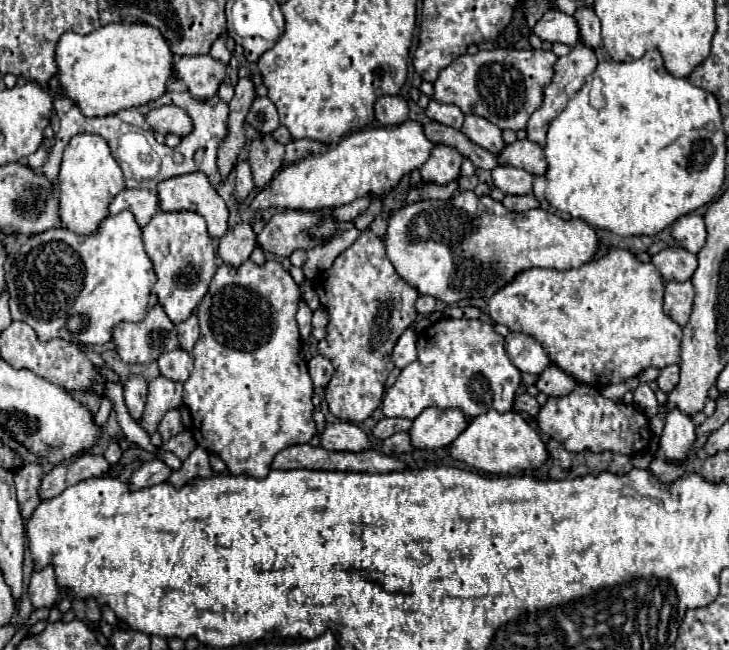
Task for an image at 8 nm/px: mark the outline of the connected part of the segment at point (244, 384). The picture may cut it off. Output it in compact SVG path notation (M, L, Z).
M247 260L241 264L241 270L221 264L209 292L197 306L201 336L191 350L195 370L183 386L183 404L191 410L193 422L189 430L197 446L221 456L231 474L265 478L277 452L295 444L307 444L317 434L311 402L313 382L307 372L307 362L301 358L301 340L295 320L299 298L299 286L279 262L269 260L265 266L257 266Z

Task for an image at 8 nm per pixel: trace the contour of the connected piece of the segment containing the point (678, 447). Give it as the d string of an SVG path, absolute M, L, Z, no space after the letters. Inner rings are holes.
M671 410L665 416L665 428L659 446L667 462L685 462L695 438L695 424L689 416L681 414L679 410Z

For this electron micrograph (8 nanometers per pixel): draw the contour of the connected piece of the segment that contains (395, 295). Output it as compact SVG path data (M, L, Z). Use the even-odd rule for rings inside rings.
M363 232L359 240L355 240L345 252L341 252L333 266L323 270L315 280L313 280L315 292L321 300L321 306L327 310L329 322L327 322L327 334L325 338L319 342L317 350L321 356L325 356L327 360L331 360L331 364L335 366L333 378L329 382L329 386L325 388L325 400L329 404L329 410L339 418L339 420L347 420L347 422L361 422L367 416L371 416L371 412L381 404L381 392L385 392L385 380L389 376L389 372L395 368L391 362L391 352L393 346L397 342L397 338L413 324L417 310L415 310L415 302L419 298L419 292L405 284L405 280L401 280L401 276L397 276L391 260L385 254L385 246L381 244L381 240L373 234L373 232Z

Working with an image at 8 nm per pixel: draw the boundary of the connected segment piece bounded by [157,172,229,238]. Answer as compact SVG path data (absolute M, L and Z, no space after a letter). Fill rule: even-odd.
M193 172L193 174L183 174L183 176L163 180L157 186L157 192L159 192L159 208L161 210L165 210L165 212L191 210L191 212L201 214L205 218L205 222L207 222L207 230L209 230L211 238L221 238L227 232L227 218L229 218L227 204L215 192L215 188L211 186L209 178L203 172Z

